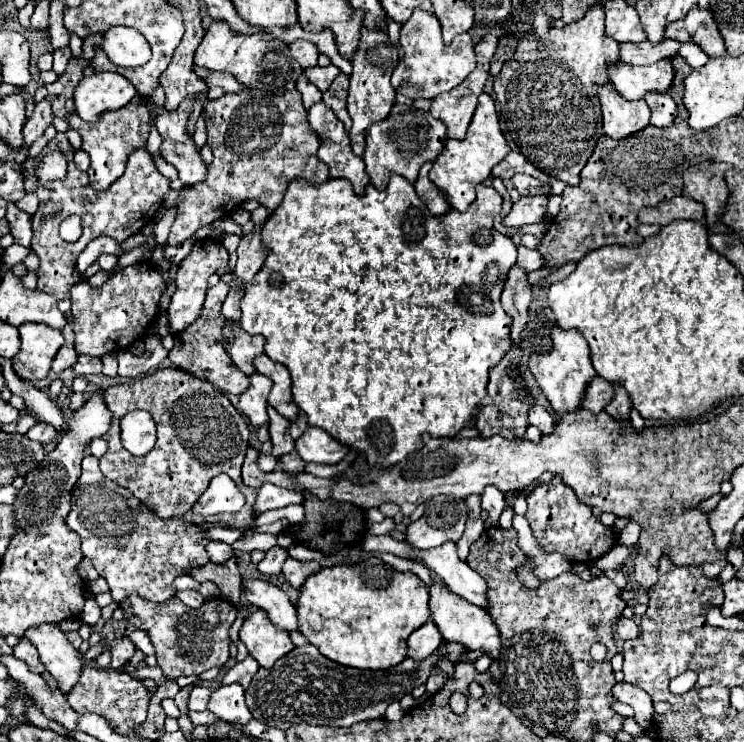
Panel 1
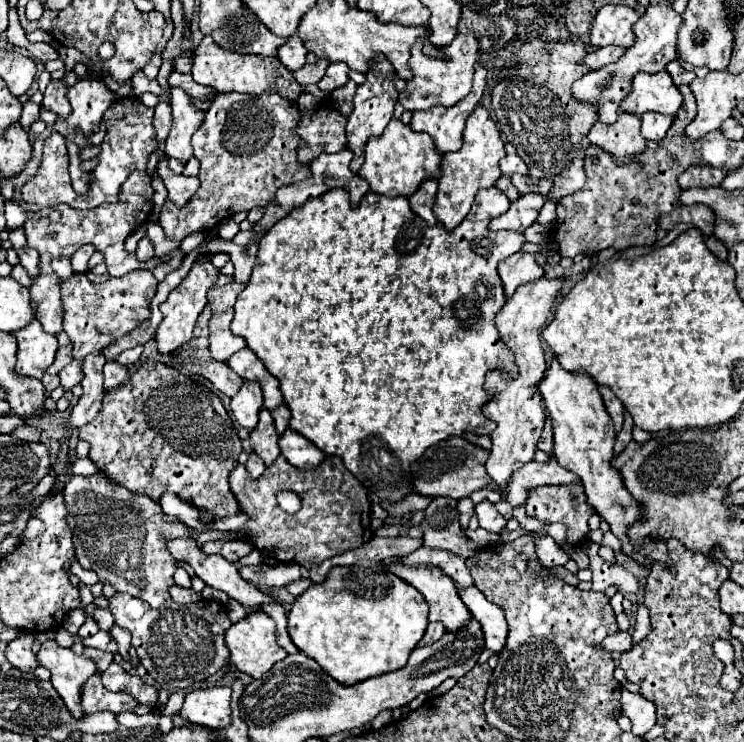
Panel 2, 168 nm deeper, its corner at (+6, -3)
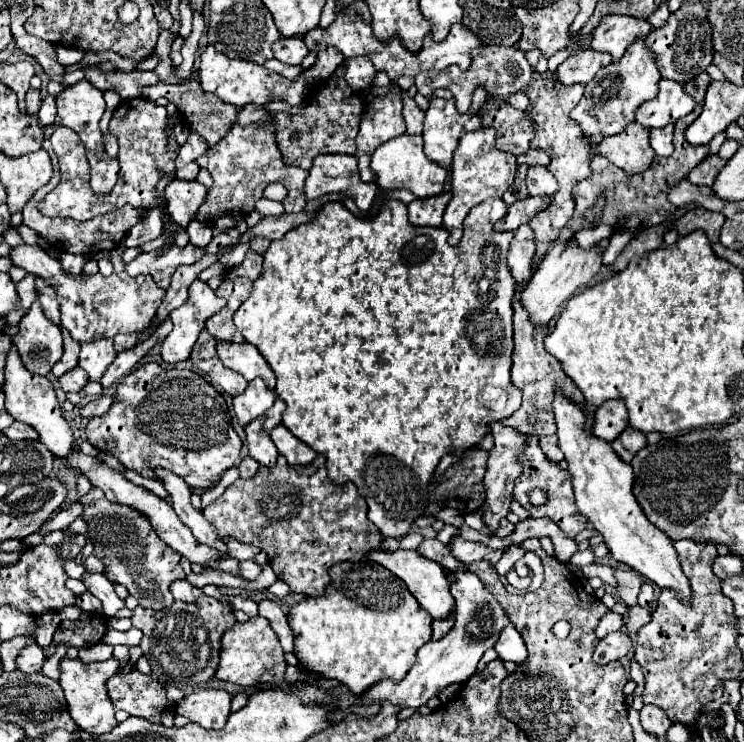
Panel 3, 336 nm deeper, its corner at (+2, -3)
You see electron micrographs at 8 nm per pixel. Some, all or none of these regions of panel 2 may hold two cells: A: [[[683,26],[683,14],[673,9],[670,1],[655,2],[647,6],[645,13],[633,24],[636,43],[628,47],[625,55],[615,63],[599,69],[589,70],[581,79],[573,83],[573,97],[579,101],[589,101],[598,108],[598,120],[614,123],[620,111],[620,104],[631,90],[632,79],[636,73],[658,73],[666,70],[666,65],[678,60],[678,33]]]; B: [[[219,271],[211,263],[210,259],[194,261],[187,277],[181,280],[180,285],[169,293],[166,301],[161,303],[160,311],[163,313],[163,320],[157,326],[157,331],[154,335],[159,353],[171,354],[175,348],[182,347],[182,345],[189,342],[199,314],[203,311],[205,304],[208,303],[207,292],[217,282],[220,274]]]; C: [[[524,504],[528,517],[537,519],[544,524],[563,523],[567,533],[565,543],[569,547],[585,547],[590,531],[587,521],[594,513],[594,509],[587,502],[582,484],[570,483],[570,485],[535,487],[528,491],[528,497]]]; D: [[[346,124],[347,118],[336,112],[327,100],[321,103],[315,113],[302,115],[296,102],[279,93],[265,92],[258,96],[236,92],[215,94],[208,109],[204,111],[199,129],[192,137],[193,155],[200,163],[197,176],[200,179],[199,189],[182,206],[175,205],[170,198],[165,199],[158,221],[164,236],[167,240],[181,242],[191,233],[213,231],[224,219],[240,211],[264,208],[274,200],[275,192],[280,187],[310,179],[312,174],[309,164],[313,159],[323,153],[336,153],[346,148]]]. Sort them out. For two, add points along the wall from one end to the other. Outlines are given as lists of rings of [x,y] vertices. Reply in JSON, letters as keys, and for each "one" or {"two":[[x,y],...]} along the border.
{"A":"one","B":"one","C":"one","D":{"two":[[302,115],[296,127],[296,132],[300,136],[297,157],[302,162],[308,164]]}}

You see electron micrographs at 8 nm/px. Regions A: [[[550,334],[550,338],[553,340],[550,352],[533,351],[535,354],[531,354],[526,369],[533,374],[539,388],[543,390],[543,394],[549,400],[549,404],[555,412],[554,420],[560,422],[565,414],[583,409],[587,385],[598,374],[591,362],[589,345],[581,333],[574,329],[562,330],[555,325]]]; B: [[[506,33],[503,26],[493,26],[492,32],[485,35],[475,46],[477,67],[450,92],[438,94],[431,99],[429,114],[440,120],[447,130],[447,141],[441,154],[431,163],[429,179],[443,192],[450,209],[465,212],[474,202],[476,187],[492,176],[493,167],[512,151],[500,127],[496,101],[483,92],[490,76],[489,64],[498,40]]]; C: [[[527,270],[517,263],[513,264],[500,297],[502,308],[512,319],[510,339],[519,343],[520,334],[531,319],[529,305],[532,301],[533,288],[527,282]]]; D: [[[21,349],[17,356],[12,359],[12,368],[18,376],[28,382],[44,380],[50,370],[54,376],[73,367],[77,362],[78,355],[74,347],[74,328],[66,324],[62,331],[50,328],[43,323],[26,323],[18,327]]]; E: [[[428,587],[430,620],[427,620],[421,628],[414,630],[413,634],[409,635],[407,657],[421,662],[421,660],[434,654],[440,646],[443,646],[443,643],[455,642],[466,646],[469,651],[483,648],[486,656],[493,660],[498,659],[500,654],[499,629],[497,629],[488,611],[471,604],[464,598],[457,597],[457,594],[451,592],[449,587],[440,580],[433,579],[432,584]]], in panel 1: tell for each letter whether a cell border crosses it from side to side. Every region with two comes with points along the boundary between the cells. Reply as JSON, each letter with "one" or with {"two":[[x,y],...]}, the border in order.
{"A":"one","B":{"two":[[483,93],[477,99],[477,104],[464,138],[448,139]]},"C":"one","D":{"two":[[62,331],[63,342],[52,359],[50,369]]},"E":{"two":[[430,619],[434,622],[445,641]]}}

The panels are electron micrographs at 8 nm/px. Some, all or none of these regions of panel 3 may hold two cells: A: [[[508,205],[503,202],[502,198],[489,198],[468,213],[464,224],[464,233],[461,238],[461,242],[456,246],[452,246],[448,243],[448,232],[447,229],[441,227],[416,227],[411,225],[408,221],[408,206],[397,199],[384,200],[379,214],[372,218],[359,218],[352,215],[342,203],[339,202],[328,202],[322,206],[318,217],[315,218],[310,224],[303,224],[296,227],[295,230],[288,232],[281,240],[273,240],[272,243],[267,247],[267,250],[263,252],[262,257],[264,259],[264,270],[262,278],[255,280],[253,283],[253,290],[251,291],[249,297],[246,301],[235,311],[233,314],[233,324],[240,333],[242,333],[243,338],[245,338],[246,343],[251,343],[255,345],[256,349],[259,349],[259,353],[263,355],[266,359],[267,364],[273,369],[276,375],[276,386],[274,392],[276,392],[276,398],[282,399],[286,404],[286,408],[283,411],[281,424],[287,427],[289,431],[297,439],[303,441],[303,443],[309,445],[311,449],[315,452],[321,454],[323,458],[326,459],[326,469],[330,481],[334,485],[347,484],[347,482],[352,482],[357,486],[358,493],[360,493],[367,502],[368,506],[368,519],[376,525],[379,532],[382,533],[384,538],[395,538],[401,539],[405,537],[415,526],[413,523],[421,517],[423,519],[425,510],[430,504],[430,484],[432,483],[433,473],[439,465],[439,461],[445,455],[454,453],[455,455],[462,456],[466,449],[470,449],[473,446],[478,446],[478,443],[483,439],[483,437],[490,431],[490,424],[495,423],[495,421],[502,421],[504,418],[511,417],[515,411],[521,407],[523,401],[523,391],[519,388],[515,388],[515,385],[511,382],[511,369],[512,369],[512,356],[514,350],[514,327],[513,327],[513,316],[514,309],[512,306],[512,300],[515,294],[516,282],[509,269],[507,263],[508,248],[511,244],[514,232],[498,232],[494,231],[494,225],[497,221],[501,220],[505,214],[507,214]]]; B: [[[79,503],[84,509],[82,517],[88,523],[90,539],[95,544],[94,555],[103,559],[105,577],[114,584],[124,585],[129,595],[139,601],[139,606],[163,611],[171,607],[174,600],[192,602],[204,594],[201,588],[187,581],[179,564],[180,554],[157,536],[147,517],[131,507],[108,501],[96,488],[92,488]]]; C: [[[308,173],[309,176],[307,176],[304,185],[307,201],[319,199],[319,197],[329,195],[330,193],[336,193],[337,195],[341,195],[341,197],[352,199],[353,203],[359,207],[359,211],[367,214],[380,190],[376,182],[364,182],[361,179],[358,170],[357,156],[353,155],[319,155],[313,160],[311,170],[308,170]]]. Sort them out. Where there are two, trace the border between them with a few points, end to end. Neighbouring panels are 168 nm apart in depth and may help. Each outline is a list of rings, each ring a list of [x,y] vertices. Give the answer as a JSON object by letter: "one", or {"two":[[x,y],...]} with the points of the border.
{"A":"one","B":{"two":[[185,578],[176,579],[169,586],[170,593],[174,599]]},"C":"one"}

